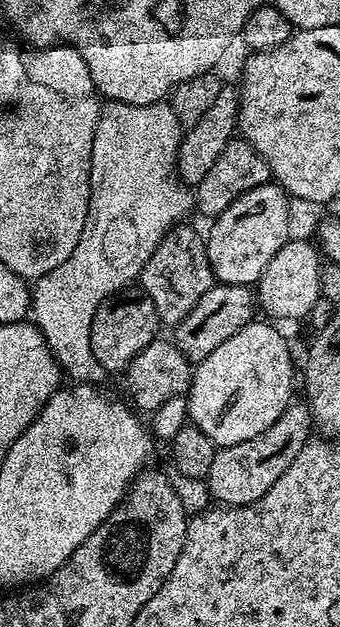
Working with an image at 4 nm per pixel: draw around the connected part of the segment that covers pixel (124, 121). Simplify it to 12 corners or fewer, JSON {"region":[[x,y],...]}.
{"region":[[101,104],[74,255],[31,320],[73,382],[105,380],[96,308],[193,208],[171,104]]}

